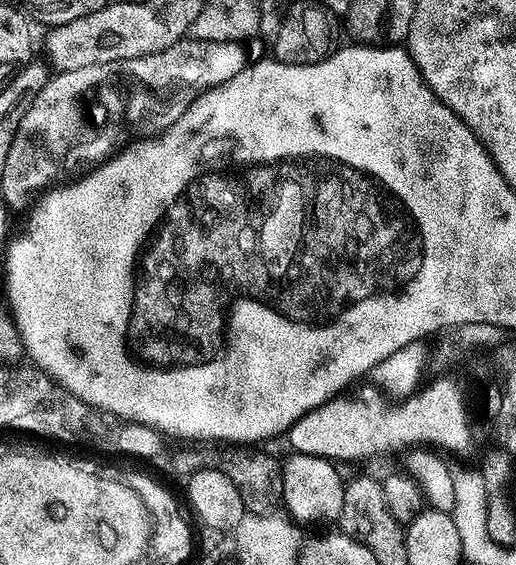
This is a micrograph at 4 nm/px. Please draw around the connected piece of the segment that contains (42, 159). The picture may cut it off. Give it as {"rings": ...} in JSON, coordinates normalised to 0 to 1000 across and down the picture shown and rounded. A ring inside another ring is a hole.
{"rings":[[[366,62],[322,83],[322,90],[306,90],[298,97],[110,127],[101,136],[105,156],[99,184],[83,188],[78,204],[72,235],[79,250],[72,258],[70,280],[52,280],[52,319],[56,313],[66,333],[83,336],[126,312],[120,294],[143,274],[171,271],[176,264],[190,274],[202,271],[203,248],[186,241],[182,228],[165,219],[161,191],[172,181],[188,179],[196,188],[209,184],[223,204],[244,196],[244,218],[256,225],[275,225],[281,232],[328,228],[395,159],[438,147],[438,140],[453,140],[461,126],[484,113],[484,99],[471,83],[463,73],[393,73]]]}

